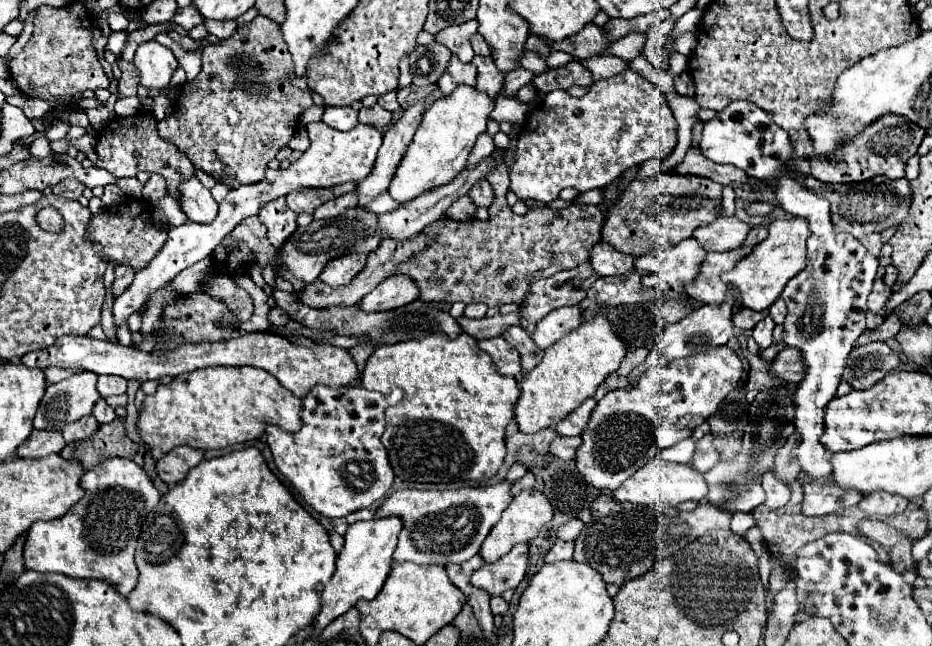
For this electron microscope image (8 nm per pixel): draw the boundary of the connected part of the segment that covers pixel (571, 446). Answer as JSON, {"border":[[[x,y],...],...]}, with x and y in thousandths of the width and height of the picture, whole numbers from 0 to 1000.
{"border":[[[599,676],[590,689],[590,701],[605,711],[605,714],[612,714],[612,711],[616,711],[622,686],[624,686],[622,676]]]}

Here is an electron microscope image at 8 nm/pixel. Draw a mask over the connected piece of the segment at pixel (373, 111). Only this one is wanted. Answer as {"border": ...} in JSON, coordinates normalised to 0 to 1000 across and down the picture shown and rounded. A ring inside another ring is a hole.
{"border":[[[401,163],[397,169],[388,166],[384,172],[384,187],[393,190],[393,193],[401,193],[401,197],[414,197],[421,187],[421,175],[416,175],[414,169],[410,169],[408,163]]]}

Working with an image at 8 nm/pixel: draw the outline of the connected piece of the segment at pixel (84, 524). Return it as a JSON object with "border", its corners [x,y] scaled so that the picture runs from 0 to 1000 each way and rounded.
{"border":[[[120,707],[99,729],[92,729],[86,741],[90,769],[64,803],[58,807],[36,807],[26,841],[26,878],[45,887],[67,887],[71,893],[86,893],[86,896],[107,896],[118,902],[127,918],[137,924],[137,918],[146,909],[148,881],[144,875],[144,847],[150,828],[150,816],[157,797],[167,785],[172,776],[172,763],[157,738],[155,726],[139,711]]]}

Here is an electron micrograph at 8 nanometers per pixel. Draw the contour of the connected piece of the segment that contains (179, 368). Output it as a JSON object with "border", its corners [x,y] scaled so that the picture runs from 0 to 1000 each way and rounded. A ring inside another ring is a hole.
{"border":[[[264,515],[260,522],[253,522],[253,525],[247,525],[247,528],[240,528],[240,531],[215,531],[215,534],[195,534],[193,540],[185,540],[185,543],[174,543],[174,546],[155,546],[146,537],[131,537],[127,531],[120,531],[120,528],[105,528],[105,525],[99,525],[94,519],[88,519],[88,522],[64,522],[64,537],[62,534],[56,534],[52,540],[45,540],[45,543],[34,543],[34,546],[28,546],[24,553],[24,562],[30,565],[30,568],[41,568],[41,571],[49,571],[49,568],[88,568],[88,571],[94,571],[94,574],[101,574],[105,580],[127,580],[127,584],[133,584],[133,587],[144,587],[144,590],[161,590],[161,587],[174,587],[174,584],[189,584],[193,577],[200,577],[200,574],[208,574],[208,571],[215,571],[215,568],[234,568],[234,565],[240,565],[240,568],[260,568],[260,565],[268,565],[268,568],[277,568],[277,571],[285,571],[290,580],[294,580],[300,596],[305,596],[309,605],[313,605],[318,615],[326,615],[335,596],[339,593],[350,593],[354,599],[369,599],[373,596],[376,590],[380,590],[384,584],[384,574],[382,574],[382,562],[378,559],[376,546],[371,540],[365,540],[365,537],[356,537],[356,534],[335,534],[333,540],[330,537],[324,537],[324,534],[315,534],[311,531],[307,522],[300,522],[300,519],[290,519],[290,515]]]}

